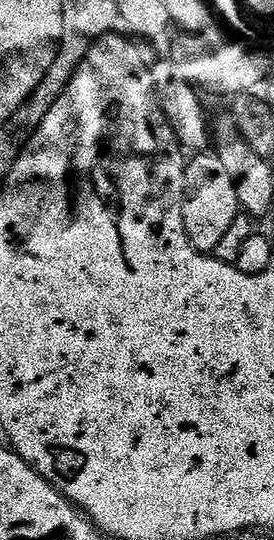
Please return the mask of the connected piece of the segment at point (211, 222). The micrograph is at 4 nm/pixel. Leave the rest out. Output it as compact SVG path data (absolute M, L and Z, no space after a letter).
M212 151L199 152L191 158L184 170L184 183L182 223L186 223L186 235L197 251L212 255L225 238L226 231L242 213L236 184Z

